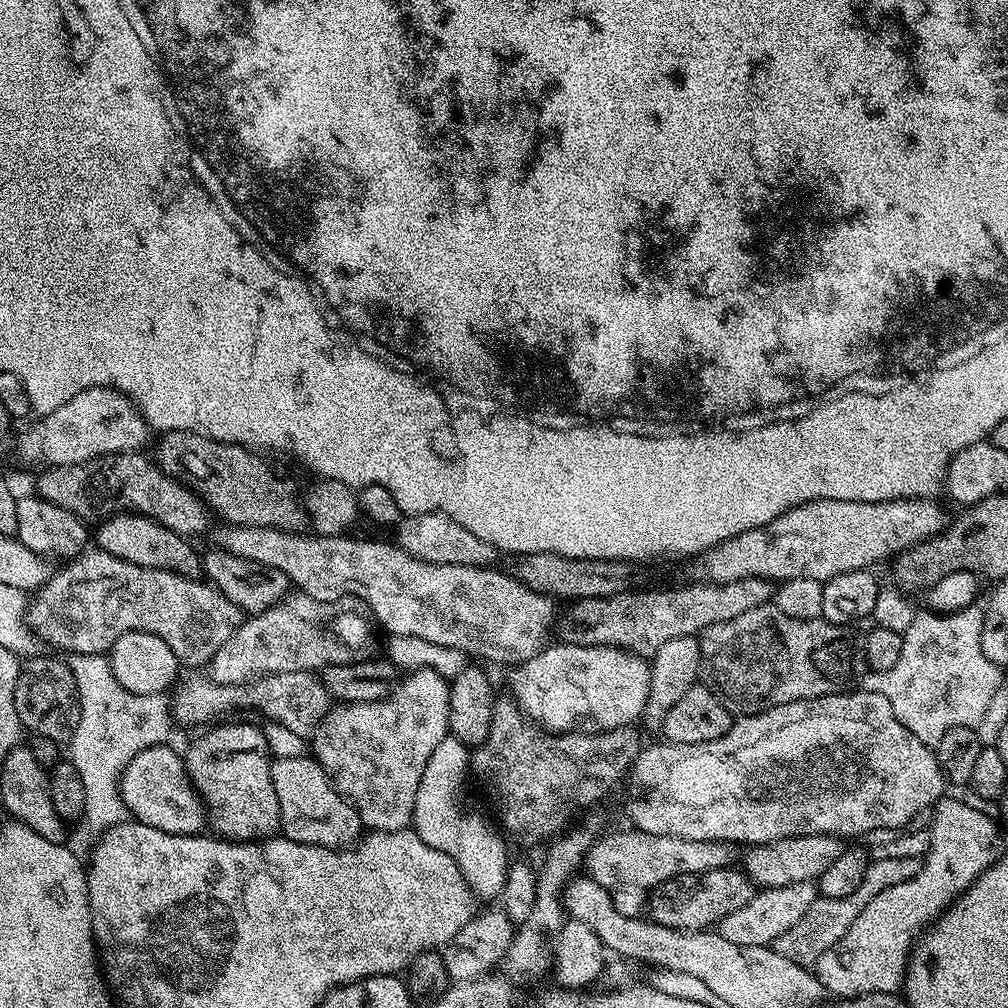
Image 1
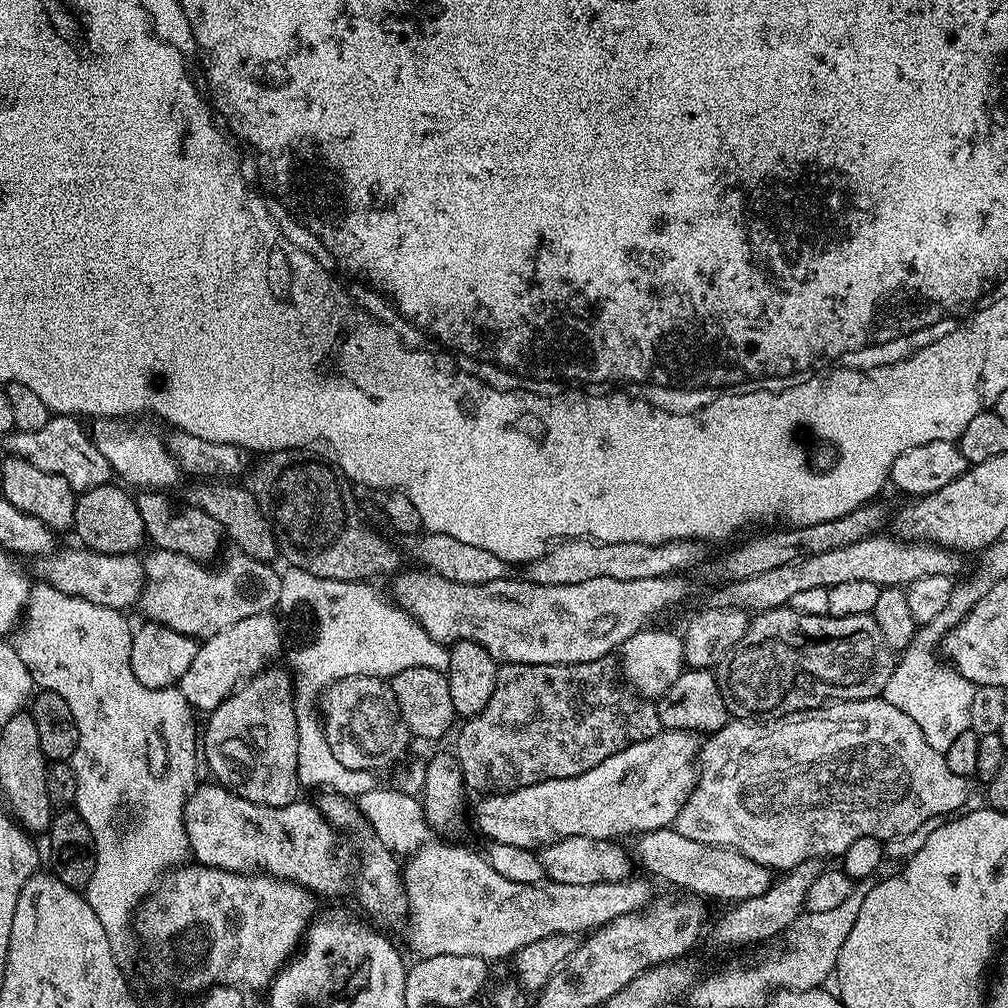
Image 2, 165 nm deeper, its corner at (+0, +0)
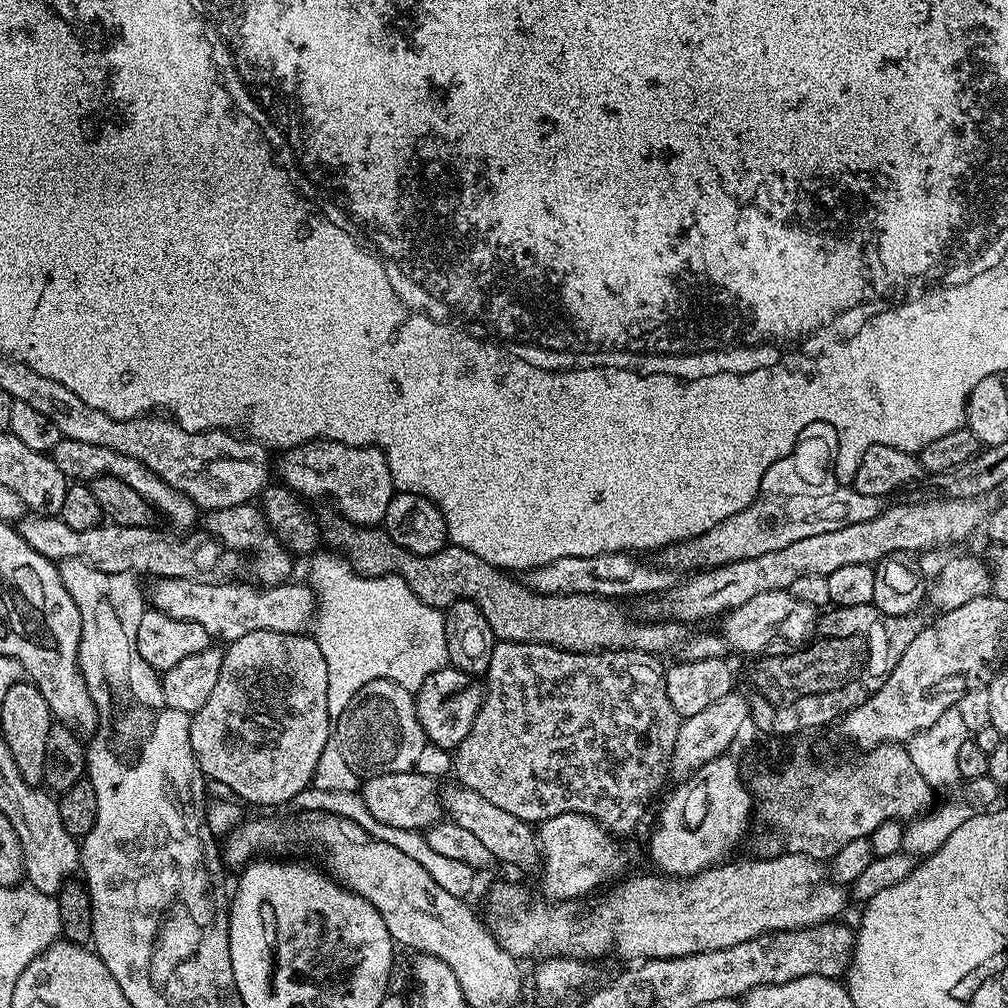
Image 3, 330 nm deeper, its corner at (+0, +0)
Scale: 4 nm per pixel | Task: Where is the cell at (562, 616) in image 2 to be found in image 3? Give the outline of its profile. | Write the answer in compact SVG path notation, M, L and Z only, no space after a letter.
M987 495L953 500L921 500L921 504L885 507L878 514L878 518L870 522L858 522L842 530L830 530L830 534L814 534L810 538L801 538L774 554L758 554L758 558L697 571L688 576L692 576L689 580L684 580L681 584L679 581L663 593L663 615L681 622L706 620L710 616L720 618L742 606L742 602L750 602L754 594L766 594L766 590L791 589L792 583L806 574L828 577L841 566L875 566L881 560L904 554L900 552L924 552L935 544L956 544L959 540L966 539L979 524L981 527L990 511Z

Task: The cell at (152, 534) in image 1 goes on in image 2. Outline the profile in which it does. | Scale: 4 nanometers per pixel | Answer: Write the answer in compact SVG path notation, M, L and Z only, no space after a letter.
M109 482L77 495L72 528L80 539L77 541L83 547L102 554L127 556L135 553L136 547L146 540L142 516L138 514L136 496L127 487L116 482Z

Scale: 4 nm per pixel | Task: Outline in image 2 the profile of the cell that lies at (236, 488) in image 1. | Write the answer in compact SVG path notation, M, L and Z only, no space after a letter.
M287 448L281 452L270 452L259 457L260 460L251 465L246 473L246 486L250 490L250 494L254 496L254 502L258 502L258 510L262 510L262 514L267 518L270 526L276 535L276 542L278 545L278 552L281 557L285 556L287 563L301 570L306 570L309 574L317 575L319 578L330 578L334 580L349 580L349 581L371 581L371 576L388 576L401 571L400 556L402 552L399 547L396 548L379 532L376 528L371 528L370 525L364 521L364 516L360 513L360 508L356 505L356 496L354 485L351 480L347 479L343 472L336 467L331 459L319 460L316 456L311 456L311 451L301 450L299 448Z

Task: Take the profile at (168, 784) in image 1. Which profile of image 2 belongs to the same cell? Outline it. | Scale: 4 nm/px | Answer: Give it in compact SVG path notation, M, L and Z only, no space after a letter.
M203 784L189 792L184 807L188 846L195 863L227 872L260 873L277 876L280 880L292 880L320 898L336 896L347 890L348 879L354 876L353 861L351 864L347 850L336 844L337 829L320 813L315 803L307 804L303 798L297 798L286 806L262 806L229 792L223 784Z

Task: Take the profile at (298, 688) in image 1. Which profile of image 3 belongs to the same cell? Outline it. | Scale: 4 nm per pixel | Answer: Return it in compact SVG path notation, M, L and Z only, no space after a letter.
M376 680L362 686L335 721L334 744L350 770L367 778L413 771L425 759L424 748L429 743L418 720L415 695L396 681Z

